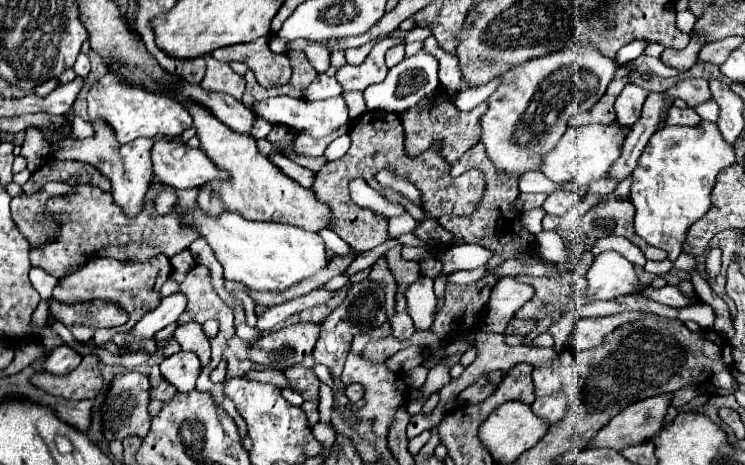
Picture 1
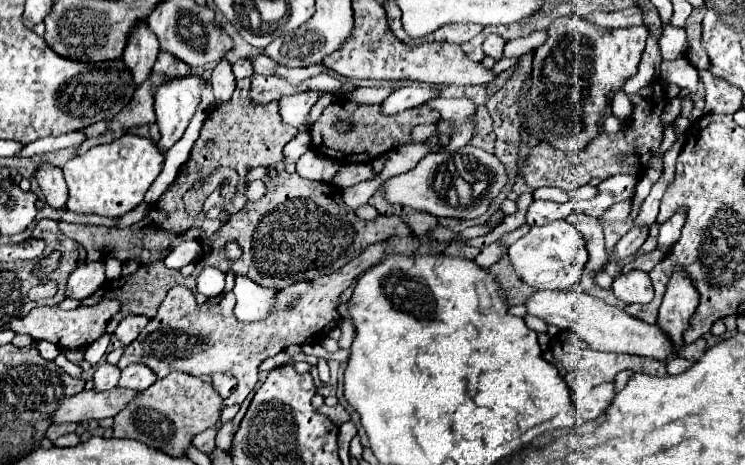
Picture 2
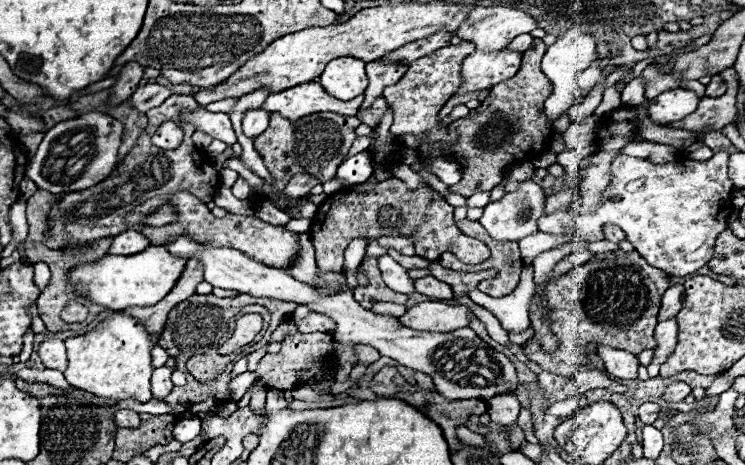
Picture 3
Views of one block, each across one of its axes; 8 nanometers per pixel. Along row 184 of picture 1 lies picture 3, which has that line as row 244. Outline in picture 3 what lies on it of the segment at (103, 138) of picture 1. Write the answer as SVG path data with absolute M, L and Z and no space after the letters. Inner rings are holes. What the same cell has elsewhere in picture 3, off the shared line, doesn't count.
M126 230L122 234L118 234L114 240L112 240L112 246L110 246L110 254L118 254L118 256L128 256L128 254L138 254L142 250L146 250L150 246L150 242L140 234L140 232L134 232L134 230Z

